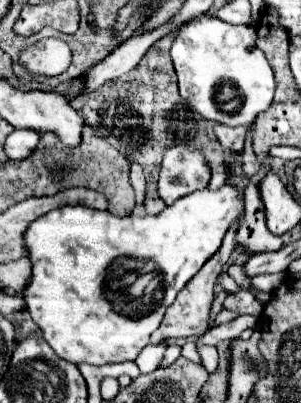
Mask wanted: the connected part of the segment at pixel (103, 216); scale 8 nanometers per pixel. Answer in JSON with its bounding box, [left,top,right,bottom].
[23,184,243,366]

